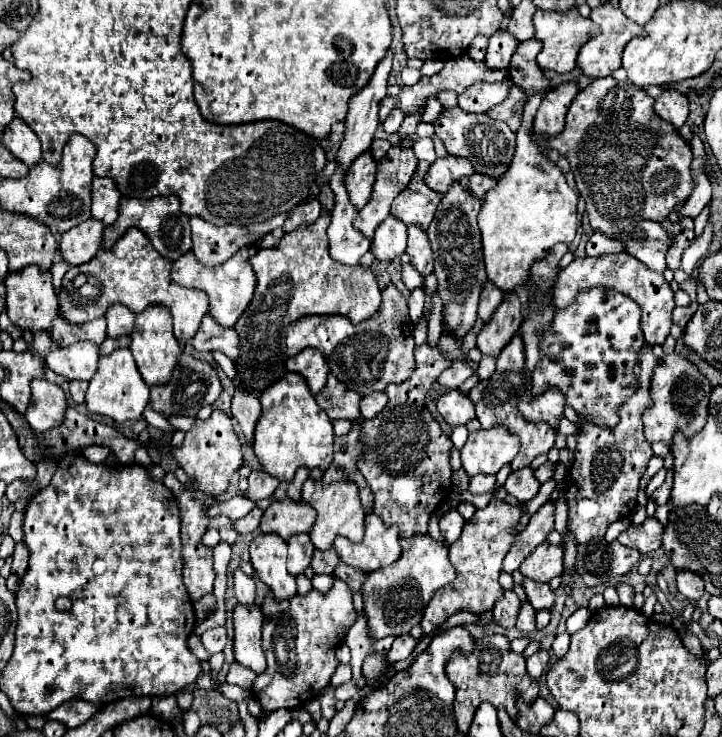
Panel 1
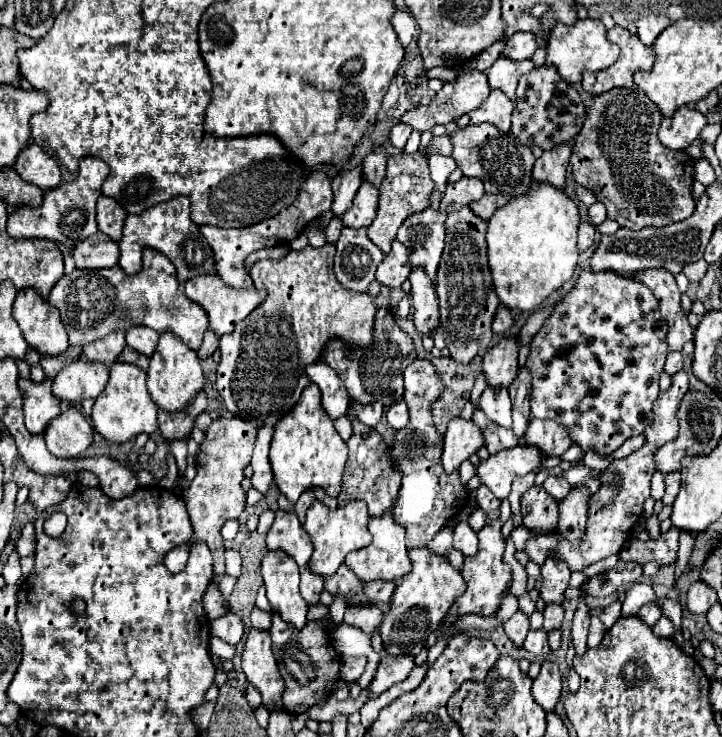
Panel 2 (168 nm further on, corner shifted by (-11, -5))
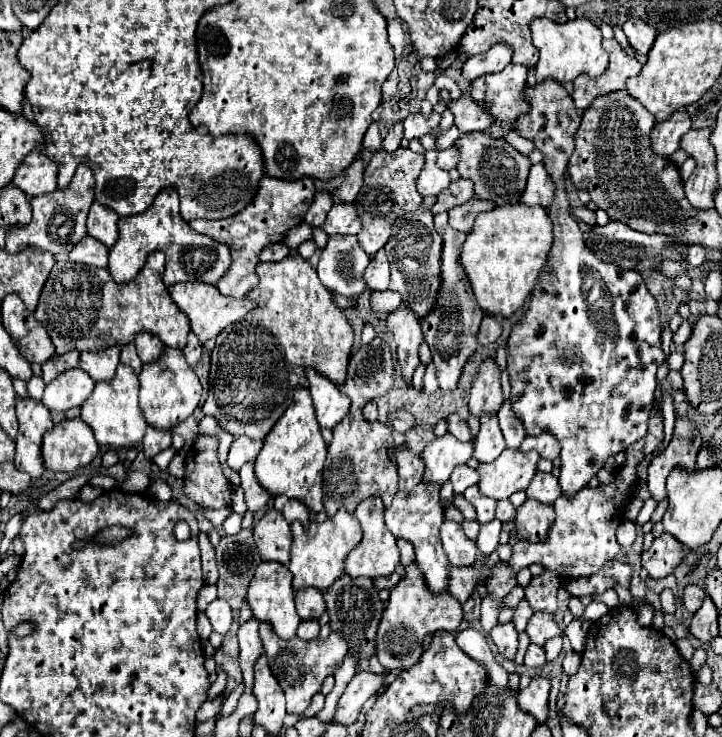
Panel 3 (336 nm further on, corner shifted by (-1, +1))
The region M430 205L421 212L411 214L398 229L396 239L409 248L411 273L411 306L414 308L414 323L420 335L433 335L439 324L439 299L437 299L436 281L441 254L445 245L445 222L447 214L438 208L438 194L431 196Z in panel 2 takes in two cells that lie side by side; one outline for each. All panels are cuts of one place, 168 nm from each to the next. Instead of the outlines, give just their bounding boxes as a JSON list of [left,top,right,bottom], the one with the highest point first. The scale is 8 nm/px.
[[396,194,447,282],[409,267,440,335]]

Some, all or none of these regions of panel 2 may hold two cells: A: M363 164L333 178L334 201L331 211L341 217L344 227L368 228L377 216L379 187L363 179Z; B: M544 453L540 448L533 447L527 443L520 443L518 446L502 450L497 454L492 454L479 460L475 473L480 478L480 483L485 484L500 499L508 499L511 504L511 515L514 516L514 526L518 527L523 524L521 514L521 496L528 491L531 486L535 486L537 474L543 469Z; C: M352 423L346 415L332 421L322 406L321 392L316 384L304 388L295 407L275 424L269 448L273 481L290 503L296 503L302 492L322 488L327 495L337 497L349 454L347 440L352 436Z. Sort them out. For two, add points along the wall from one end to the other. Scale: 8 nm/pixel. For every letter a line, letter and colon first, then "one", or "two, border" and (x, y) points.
A: two, border (363, 179), (355, 191), (350, 206), (341, 216)
B: two, border (541, 453), (538, 465), (532, 471), (520, 475), (511, 483), (507, 498)
C: two, border (334, 421), (333, 427), (346, 442)

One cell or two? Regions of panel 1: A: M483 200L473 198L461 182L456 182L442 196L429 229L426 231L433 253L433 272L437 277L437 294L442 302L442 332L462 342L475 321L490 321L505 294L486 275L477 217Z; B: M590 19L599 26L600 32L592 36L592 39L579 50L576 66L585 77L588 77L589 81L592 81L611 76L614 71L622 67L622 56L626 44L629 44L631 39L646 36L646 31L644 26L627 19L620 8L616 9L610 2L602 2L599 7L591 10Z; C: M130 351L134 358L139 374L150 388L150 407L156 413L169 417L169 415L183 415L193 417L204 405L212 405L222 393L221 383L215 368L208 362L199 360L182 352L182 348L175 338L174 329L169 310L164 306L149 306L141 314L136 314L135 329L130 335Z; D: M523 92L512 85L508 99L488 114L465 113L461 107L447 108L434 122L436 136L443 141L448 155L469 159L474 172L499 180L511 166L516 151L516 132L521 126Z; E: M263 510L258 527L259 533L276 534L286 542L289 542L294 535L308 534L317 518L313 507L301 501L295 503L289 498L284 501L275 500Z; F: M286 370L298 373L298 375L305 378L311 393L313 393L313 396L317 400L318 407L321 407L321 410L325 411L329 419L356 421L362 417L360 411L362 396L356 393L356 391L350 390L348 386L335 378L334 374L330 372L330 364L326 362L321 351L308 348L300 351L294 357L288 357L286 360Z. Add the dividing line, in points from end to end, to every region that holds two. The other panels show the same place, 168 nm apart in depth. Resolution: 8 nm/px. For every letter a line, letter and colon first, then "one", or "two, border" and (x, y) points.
A: two, border (488, 280), (483, 285), (483, 290), (477, 303), (478, 317)
B: one
C: two, border (182, 352), (172, 370), (171, 378), (164, 385), (153, 385), (150, 388)
D: two, border (488, 113), (493, 118), (503, 121), (515, 132)
E: one
F: two, border (330, 372), (323, 388), (315, 396)

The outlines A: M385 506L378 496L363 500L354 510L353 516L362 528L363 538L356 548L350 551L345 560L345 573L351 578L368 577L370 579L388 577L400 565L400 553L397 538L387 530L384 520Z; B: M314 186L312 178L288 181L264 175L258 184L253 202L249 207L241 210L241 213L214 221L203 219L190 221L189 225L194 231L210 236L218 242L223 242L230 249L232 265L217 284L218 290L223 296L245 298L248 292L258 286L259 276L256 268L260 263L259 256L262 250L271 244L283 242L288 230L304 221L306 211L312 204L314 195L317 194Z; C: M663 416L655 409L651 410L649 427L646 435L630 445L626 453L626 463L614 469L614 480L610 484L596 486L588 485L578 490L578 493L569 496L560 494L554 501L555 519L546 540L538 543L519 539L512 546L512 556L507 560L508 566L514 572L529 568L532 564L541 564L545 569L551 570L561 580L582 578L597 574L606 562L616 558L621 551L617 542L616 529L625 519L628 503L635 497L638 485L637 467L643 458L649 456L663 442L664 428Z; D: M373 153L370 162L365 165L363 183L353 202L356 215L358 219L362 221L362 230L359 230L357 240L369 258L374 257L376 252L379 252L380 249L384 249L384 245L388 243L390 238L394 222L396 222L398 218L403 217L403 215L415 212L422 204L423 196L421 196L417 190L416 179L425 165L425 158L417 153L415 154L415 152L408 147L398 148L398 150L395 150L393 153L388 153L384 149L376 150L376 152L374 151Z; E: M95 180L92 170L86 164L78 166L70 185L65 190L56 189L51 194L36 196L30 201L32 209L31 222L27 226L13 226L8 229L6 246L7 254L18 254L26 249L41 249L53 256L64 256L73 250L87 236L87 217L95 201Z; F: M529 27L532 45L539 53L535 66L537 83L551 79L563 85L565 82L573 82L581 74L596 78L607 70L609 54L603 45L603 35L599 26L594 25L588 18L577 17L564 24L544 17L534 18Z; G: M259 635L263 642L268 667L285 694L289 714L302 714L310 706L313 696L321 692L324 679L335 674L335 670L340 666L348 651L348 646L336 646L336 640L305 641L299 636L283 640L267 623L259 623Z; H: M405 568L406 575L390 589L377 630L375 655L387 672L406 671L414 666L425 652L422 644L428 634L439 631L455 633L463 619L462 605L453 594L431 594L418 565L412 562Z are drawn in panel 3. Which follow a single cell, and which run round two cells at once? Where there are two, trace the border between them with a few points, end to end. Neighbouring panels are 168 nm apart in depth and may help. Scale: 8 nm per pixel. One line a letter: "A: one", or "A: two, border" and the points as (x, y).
A: one
B: one
C: one
D: one
E: one
F: one
G: one
H: one

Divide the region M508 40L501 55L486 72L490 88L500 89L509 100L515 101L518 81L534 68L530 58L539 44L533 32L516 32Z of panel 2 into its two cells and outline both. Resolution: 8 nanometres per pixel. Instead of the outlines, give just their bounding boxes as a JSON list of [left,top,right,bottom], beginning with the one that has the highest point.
[[501,32,539,61],[487,55,534,100]]

